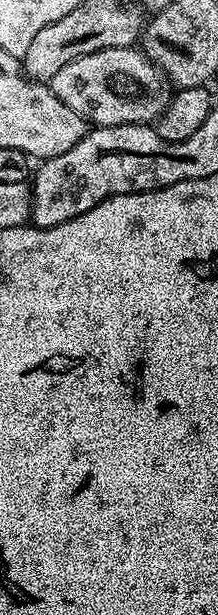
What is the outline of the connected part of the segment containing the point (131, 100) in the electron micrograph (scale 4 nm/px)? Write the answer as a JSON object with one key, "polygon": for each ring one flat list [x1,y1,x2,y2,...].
{"polygon":[[136,45,107,46,102,50,79,56,71,60,69,64,63,64,63,68,59,68,59,72,55,72,55,76,48,79,47,85,55,92,55,96,59,96,59,100,63,100,63,104,67,104,67,108,79,112,79,116,83,116,86,123,94,127,135,124,136,122,156,123,158,116,167,108,171,97,169,79,165,77,157,63]]}

